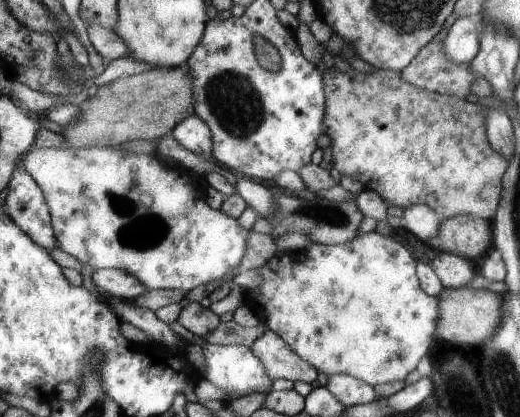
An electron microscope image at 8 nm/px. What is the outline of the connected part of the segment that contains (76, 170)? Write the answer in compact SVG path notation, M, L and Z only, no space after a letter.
M92 145L91 147L80 147L79 149L50 147L50 148L38 148L32 147L26 153L26 159L24 159L24 167L30 171L32 178L35 179L36 185L43 193L43 197L47 201L47 207L51 215L51 226L54 227L55 239L58 243L58 248L68 255L74 257L82 265L86 264L92 267L94 270L100 269L120 269L128 275L132 275L140 285L144 285L144 289L158 290L168 289L176 291L188 291L196 288L199 285L205 285L216 279L220 279L222 276L232 273L242 255L244 255L244 249L246 249L246 237L250 230L242 229L238 225L238 219L229 217L222 211L210 209L206 203L202 207L202 197L198 197L198 191L190 185L190 179L186 177L188 172L185 170L182 173L182 179L180 179L180 173L178 171L172 171L172 169L166 169L164 165L160 165L160 161L156 159L156 154L152 155L140 155L136 153L130 153L126 150L121 151L119 145Z

